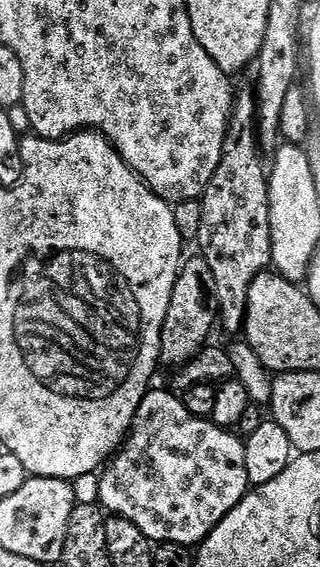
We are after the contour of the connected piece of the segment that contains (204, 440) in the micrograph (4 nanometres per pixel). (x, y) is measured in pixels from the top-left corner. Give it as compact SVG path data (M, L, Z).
M150 389L143 397L123 446L100 472L101 484L97 487L96 498L110 516L118 515L139 525L154 544L178 543L193 547L203 542L219 521L223 521L223 517L249 494L247 457L242 436L232 435L235 434L232 430L220 427L211 418L192 415L184 398L170 391Z

